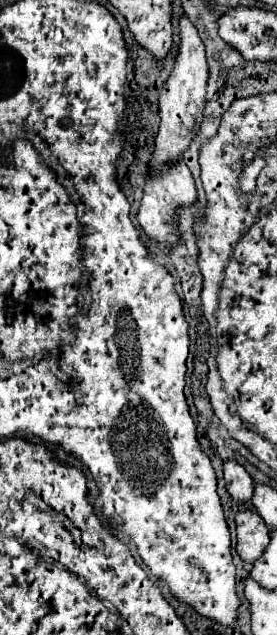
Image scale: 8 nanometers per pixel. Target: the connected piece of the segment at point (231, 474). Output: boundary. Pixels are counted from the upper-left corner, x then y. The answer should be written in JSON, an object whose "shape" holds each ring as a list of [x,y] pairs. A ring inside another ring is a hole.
{"shape":[[[233,458],[223,462],[223,474],[225,474],[225,482],[227,482],[227,492],[239,500],[239,502],[247,502],[253,496],[253,478],[247,474],[247,470],[237,464]]]}

